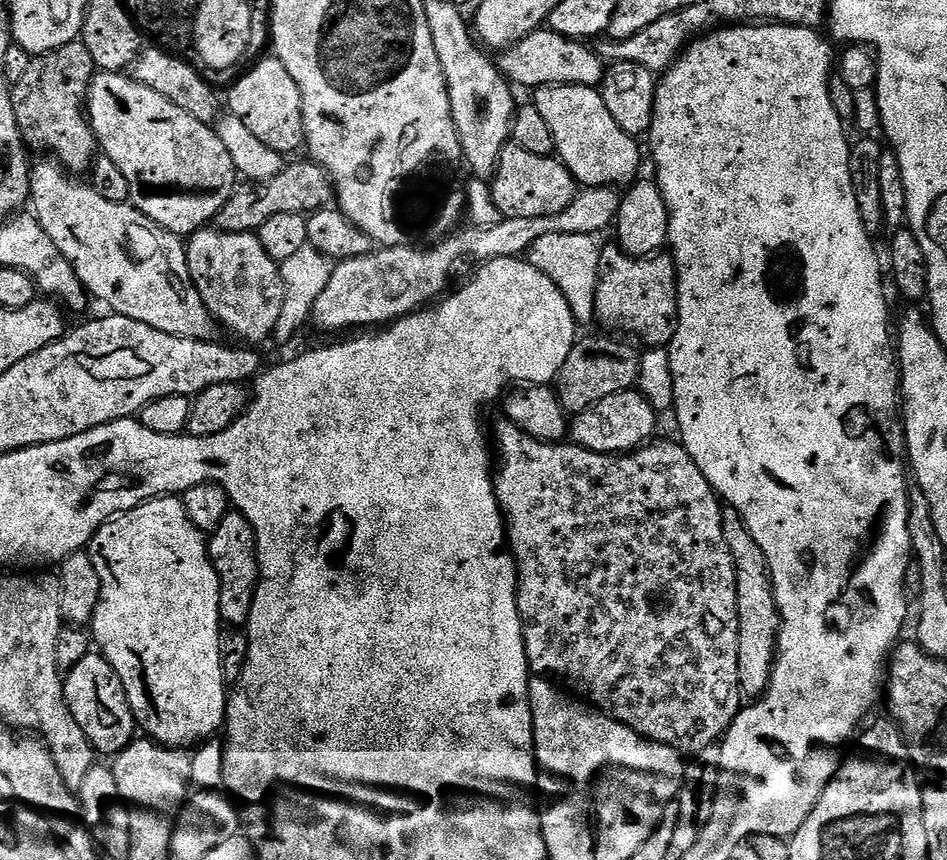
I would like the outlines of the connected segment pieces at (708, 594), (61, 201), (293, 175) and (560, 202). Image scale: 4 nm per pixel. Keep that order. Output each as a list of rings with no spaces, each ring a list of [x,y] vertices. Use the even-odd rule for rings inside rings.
[[[500,418],[493,428],[491,425],[490,436],[494,441],[492,491],[496,493],[500,513],[504,516],[508,547],[516,559],[516,601],[529,669],[539,679],[551,680],[553,684],[575,694],[604,715],[622,722],[639,736],[670,746],[676,752],[699,754],[704,749],[713,747],[727,732],[742,707],[738,678],[740,623],[736,567],[722,530],[722,501],[702,470],[698,470],[694,458],[690,458],[683,444],[671,444],[668,440],[661,444],[649,442],[635,452],[611,456],[605,452],[586,450],[571,442],[539,440],[518,430],[518,426],[514,426],[514,422],[506,418]]]
[[[44,159],[48,160],[40,160],[37,164],[35,161],[31,165],[30,212],[36,217],[42,230],[50,234],[50,242],[54,242],[54,246],[58,246],[60,253],[68,259],[89,297],[93,301],[101,300],[108,307],[105,309],[111,310],[115,315],[134,318],[134,322],[162,330],[162,334],[215,341],[218,325],[190,278],[185,241],[165,228],[159,228],[154,221],[132,207],[131,203],[106,202],[106,198],[94,191],[91,183],[79,184],[76,181],[79,179],[69,174],[59,160]]]
[[[304,158],[301,164],[289,163],[273,180],[248,182],[243,186],[237,187],[225,199],[229,200],[221,206],[214,220],[215,227],[222,232],[259,233],[263,224],[274,218],[274,214],[311,214],[319,208],[329,207],[334,200],[334,189],[328,173],[308,158]]]
[[[508,143],[498,158],[496,175],[490,181],[492,201],[498,206],[501,217],[546,218],[561,214],[578,193],[576,179],[555,155],[539,156],[522,150],[522,146]]]

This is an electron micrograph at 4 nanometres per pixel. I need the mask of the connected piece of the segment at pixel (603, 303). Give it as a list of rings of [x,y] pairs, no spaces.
[[[618,246],[611,247],[600,250],[600,277],[596,283],[599,327],[612,334],[623,334],[648,348],[664,348],[671,344],[678,326],[676,264],[668,254],[641,258],[627,256]]]

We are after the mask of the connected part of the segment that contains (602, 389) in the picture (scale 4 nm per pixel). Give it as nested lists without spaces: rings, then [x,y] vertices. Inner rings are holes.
[[[608,334],[600,335],[604,336],[592,336],[589,340],[577,339],[576,345],[570,350],[570,358],[566,358],[562,370],[556,375],[554,381],[556,397],[562,402],[564,411],[569,414],[586,410],[590,406],[594,406],[594,402],[602,402],[602,398],[610,398],[610,394],[626,392],[637,387],[640,379],[641,357],[641,353],[636,352],[637,345],[624,338],[613,338]]]

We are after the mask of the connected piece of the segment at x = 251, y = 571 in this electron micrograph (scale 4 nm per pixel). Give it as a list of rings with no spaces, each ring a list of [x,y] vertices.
[[[230,510],[207,537],[208,553],[220,579],[220,618],[225,625],[240,630],[250,618],[256,585],[260,583],[260,563],[256,553],[256,535],[242,513]]]

